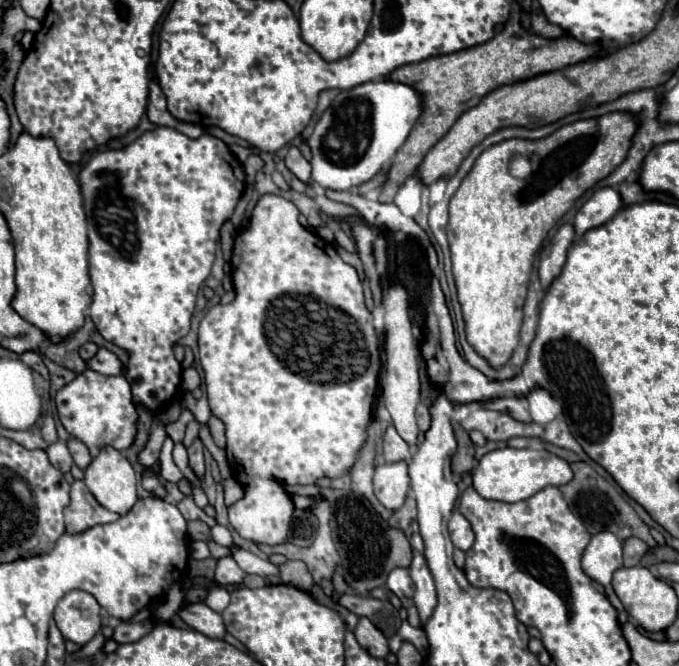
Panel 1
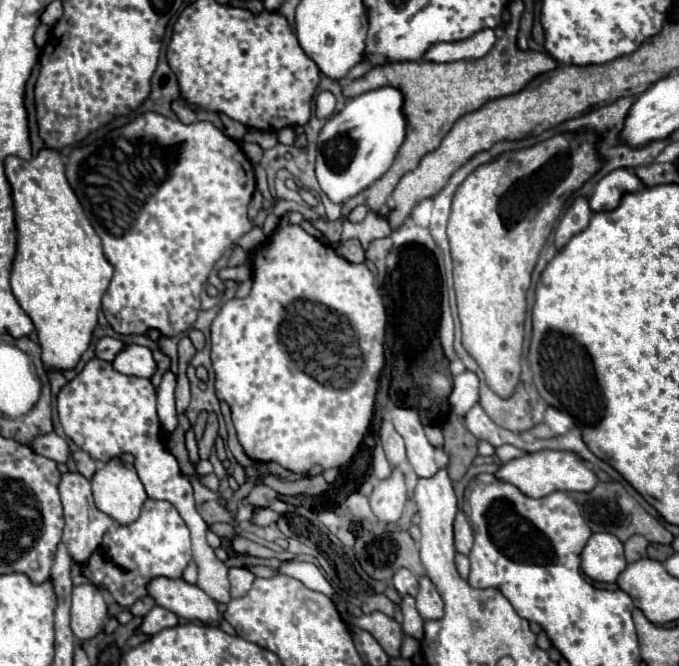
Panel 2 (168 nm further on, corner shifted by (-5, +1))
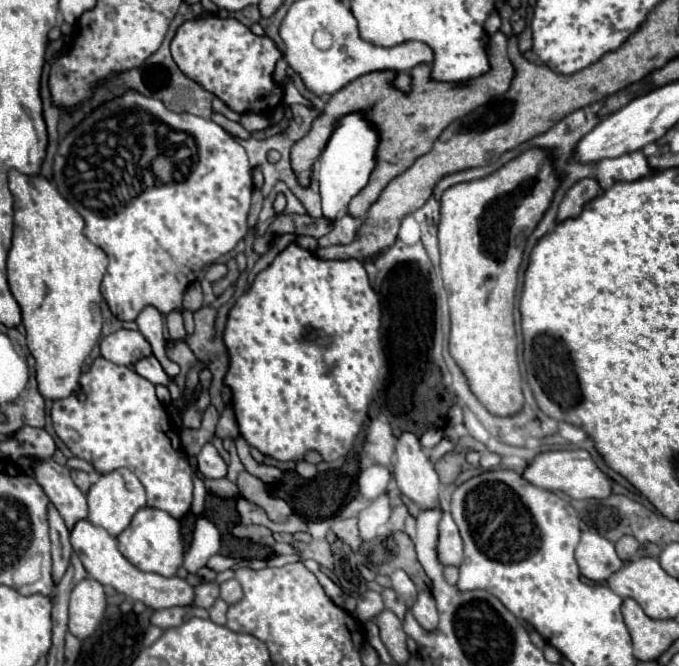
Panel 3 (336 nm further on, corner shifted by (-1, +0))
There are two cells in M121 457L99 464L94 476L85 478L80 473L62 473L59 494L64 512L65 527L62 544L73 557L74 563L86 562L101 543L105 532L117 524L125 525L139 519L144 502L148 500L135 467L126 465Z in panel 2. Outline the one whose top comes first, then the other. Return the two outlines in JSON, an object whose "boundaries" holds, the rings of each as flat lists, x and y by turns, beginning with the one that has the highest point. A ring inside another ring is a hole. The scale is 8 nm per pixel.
{"boundaries":[[[114,457,108,459,106,463,99,464,90,482,95,506,111,517,116,524,125,525,139,519,144,502,148,500,148,497,135,467,126,465,121,459,121,457]],[[62,473,59,494,64,512,65,527,62,533,62,544,73,557,74,563,86,562,95,548,101,543,105,532,117,525,111,517,101,512,92,495,90,479,80,473]]]}

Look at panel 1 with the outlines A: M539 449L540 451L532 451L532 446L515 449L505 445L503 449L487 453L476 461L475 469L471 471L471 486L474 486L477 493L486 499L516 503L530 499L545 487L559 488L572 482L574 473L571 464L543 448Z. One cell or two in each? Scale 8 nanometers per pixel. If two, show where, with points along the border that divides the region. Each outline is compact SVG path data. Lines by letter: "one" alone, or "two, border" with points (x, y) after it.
A: one

